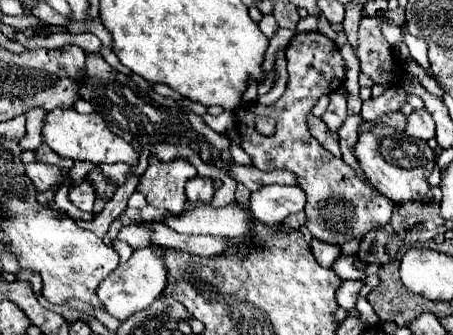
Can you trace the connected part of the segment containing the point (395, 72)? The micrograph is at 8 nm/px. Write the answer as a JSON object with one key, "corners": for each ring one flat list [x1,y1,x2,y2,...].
{"corners":[[372,17,360,19,358,25,358,49,360,71,366,73,374,83,394,83,404,77,400,63,392,59,392,45,382,37,378,21]]}

